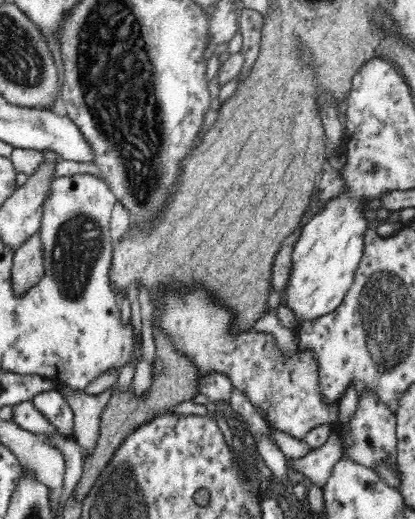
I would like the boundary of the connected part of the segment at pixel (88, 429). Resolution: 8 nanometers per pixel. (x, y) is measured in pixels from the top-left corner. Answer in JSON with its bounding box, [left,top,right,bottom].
[56,385,111,454]

